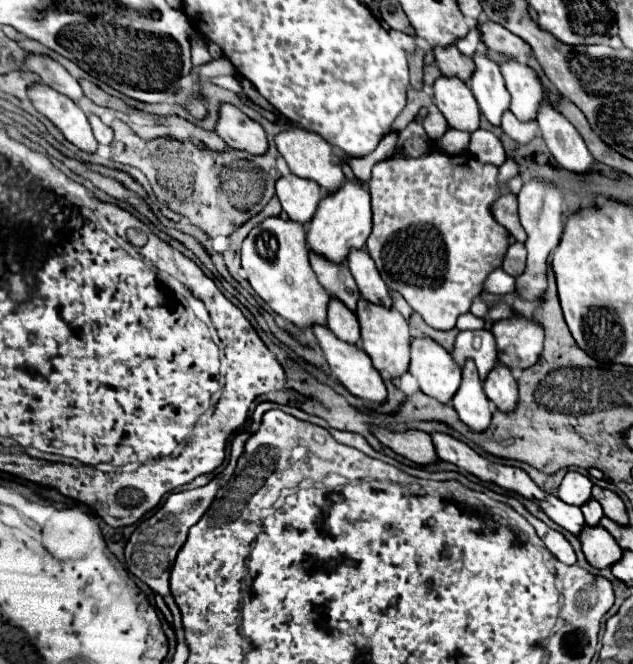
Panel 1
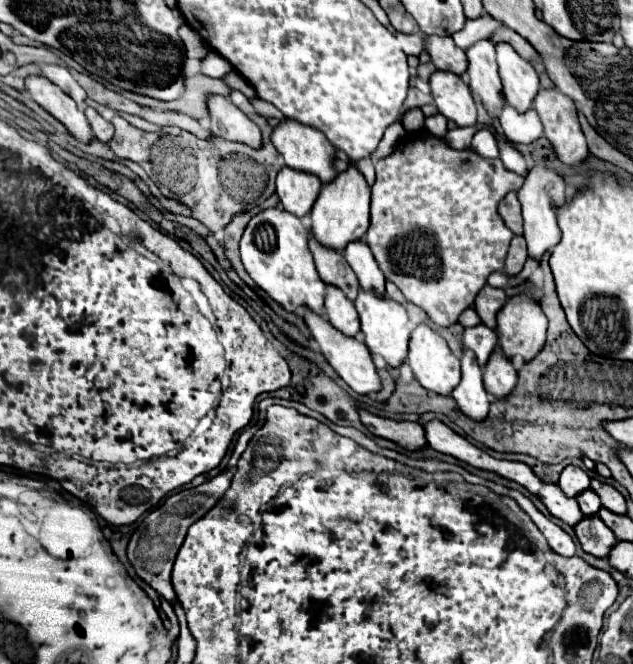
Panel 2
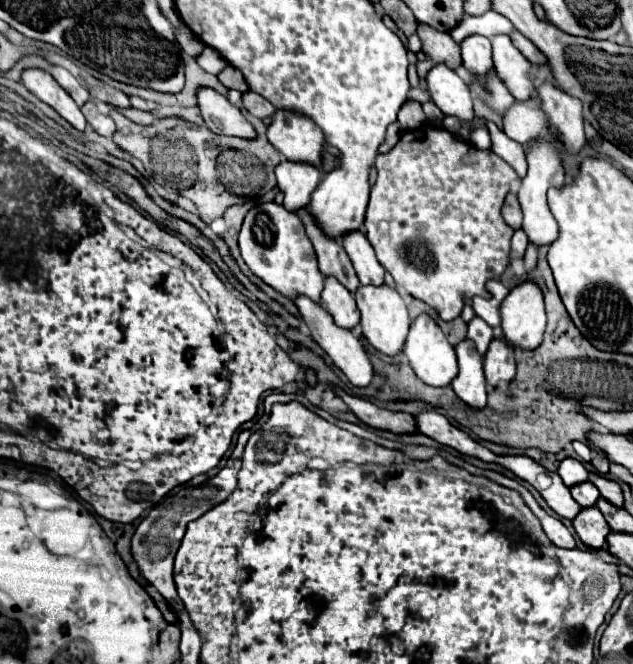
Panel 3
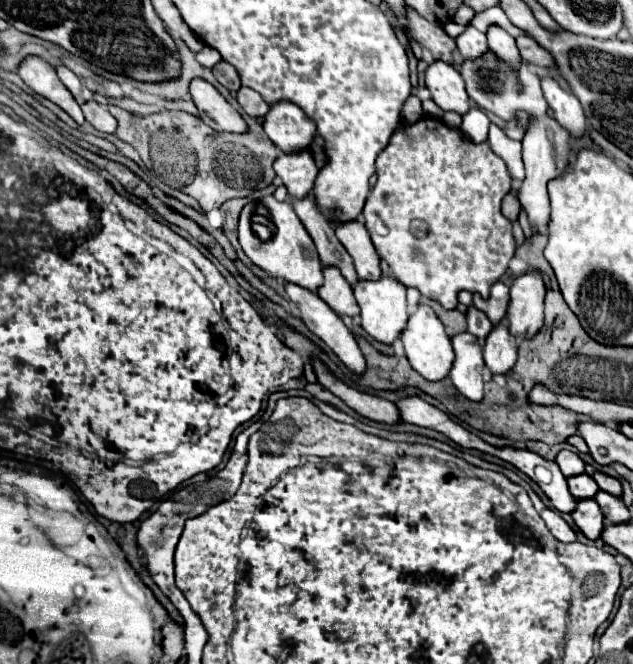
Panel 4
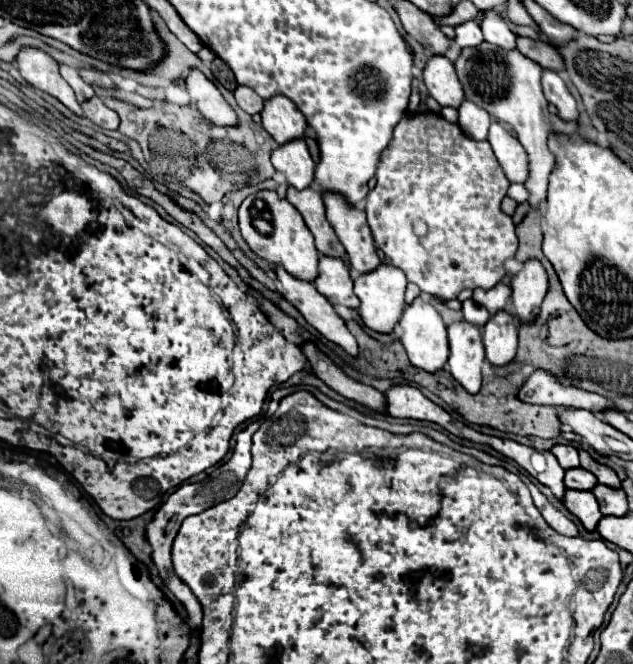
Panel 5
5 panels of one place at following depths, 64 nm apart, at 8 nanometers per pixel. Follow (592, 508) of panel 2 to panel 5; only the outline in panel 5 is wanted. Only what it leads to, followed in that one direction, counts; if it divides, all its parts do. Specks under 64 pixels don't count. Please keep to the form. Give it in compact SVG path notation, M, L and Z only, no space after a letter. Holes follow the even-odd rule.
M574 468L566 472L564 484L566 488L572 488L572 490L592 490L596 486L596 476L592 476L592 472L584 468Z

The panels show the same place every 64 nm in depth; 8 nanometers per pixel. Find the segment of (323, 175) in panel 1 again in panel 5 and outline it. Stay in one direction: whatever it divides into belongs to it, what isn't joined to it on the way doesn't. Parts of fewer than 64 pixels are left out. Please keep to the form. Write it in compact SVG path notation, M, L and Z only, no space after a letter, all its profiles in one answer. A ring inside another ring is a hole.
M274 96L274 98L266 100L260 116L262 116L264 130L278 144L286 144L286 142L306 136L308 122L306 122L304 114L296 108L296 104L292 100L288 100L286 96Z

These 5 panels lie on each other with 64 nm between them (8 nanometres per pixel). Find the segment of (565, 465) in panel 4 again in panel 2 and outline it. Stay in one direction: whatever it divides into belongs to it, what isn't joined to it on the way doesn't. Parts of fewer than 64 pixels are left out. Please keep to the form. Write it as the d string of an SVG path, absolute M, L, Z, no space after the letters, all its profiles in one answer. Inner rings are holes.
M566 466L560 474L558 486L568 498L576 498L580 492L590 488L590 476L578 466Z

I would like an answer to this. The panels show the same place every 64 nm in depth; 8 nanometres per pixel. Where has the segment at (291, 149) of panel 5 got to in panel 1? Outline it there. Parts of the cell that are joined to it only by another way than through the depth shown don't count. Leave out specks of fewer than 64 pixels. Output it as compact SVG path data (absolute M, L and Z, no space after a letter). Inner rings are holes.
M292 174L276 182L276 196L290 220L306 224L312 220L320 200L324 198L324 192L312 180L304 180Z

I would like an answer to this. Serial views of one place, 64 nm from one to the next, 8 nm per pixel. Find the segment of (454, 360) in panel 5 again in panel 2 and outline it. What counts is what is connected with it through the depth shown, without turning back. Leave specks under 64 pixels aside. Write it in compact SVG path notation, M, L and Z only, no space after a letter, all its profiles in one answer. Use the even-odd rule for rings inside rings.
M464 350L462 354L462 380L454 388L452 398L456 400L460 412L470 420L486 420L490 398L482 384L482 368L478 366L476 356L472 356L472 352L468 350Z

